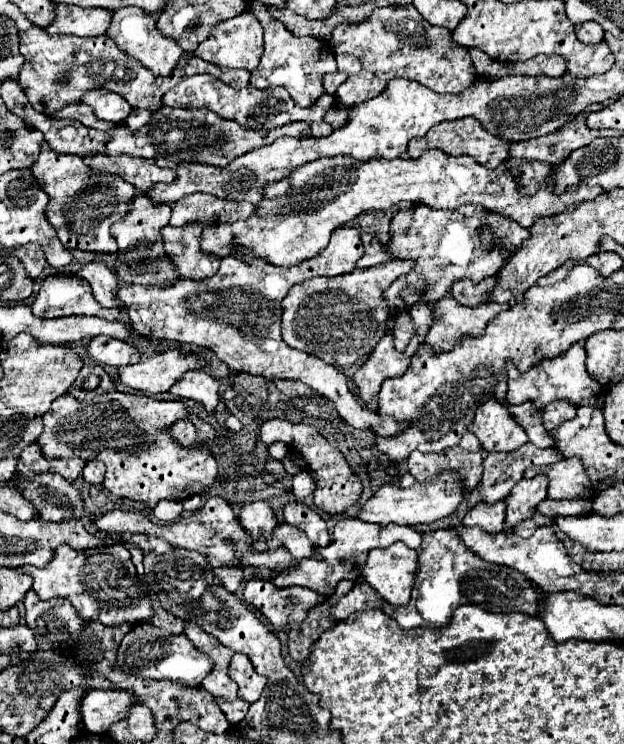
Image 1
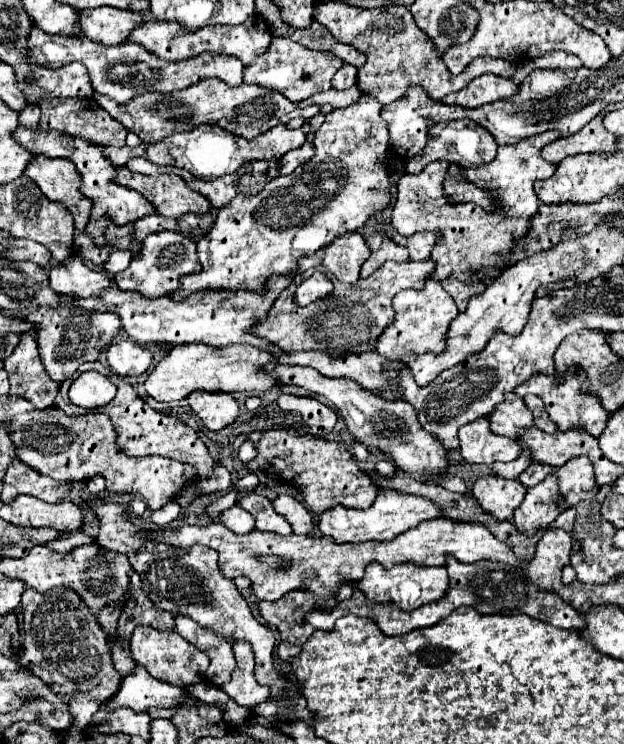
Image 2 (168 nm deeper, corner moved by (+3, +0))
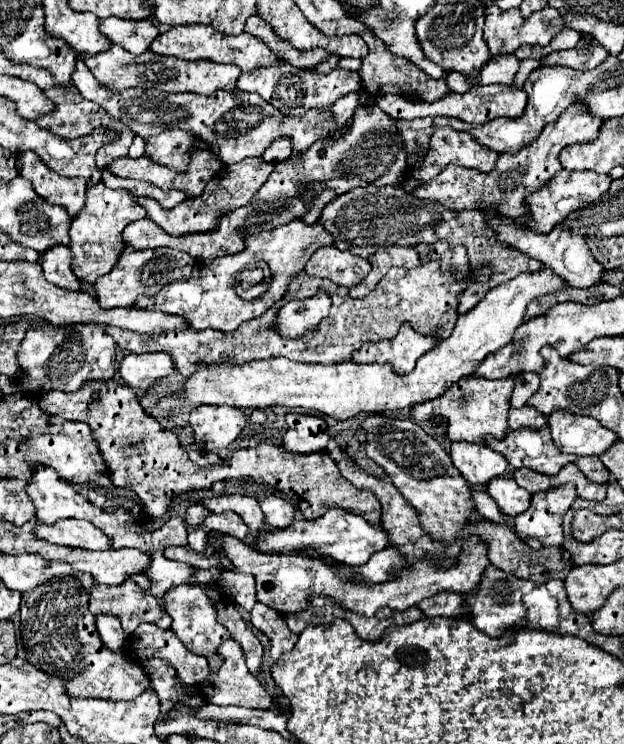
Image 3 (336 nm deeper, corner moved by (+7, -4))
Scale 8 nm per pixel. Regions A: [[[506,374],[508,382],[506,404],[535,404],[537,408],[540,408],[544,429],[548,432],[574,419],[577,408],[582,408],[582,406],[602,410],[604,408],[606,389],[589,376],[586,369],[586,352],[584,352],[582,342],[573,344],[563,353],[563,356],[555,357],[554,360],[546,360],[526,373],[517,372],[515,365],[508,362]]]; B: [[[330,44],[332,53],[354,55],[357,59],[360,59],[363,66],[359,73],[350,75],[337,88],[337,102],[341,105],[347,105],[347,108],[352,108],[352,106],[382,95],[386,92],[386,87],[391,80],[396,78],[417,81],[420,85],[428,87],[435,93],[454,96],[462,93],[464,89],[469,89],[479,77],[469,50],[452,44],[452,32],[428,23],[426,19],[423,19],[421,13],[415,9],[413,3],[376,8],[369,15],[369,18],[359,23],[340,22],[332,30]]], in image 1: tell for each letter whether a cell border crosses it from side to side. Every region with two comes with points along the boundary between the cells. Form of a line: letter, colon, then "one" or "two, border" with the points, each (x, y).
A: two, border (540, 408), (561, 399), (576, 408)
B: one

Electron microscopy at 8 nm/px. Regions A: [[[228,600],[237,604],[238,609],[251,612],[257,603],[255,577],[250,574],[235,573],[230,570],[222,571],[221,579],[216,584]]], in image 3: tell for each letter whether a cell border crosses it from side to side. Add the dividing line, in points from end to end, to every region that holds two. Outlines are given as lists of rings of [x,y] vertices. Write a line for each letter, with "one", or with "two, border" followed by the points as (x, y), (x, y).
A: one

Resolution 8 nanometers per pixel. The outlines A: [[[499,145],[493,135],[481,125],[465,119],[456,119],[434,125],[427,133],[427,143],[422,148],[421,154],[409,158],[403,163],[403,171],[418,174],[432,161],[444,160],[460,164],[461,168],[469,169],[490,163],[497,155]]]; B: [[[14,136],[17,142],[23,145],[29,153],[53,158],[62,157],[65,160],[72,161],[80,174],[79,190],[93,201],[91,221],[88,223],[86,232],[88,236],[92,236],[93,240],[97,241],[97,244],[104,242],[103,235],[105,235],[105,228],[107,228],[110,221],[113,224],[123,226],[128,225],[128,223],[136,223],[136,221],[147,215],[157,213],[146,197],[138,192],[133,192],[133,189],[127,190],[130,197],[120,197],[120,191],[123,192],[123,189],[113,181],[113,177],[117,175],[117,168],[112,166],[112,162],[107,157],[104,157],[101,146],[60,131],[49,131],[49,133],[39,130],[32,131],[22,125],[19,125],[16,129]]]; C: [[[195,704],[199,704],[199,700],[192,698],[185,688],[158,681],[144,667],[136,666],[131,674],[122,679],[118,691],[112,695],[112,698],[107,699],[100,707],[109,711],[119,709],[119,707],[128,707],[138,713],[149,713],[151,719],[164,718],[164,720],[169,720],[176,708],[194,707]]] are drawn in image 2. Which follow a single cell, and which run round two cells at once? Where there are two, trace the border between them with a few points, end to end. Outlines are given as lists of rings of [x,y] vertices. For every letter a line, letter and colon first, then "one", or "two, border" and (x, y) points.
A: one
B: one
C: one

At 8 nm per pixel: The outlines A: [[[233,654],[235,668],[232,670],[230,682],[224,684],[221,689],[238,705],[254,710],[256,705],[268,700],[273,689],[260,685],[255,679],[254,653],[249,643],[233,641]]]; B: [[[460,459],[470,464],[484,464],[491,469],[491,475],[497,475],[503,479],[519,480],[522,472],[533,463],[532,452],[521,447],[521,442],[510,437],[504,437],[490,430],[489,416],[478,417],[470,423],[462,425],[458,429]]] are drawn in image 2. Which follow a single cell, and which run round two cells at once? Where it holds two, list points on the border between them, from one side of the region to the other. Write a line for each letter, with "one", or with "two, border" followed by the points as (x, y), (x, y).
A: one
B: two, border (523, 448), (511, 460), (496, 460), (488, 465)

